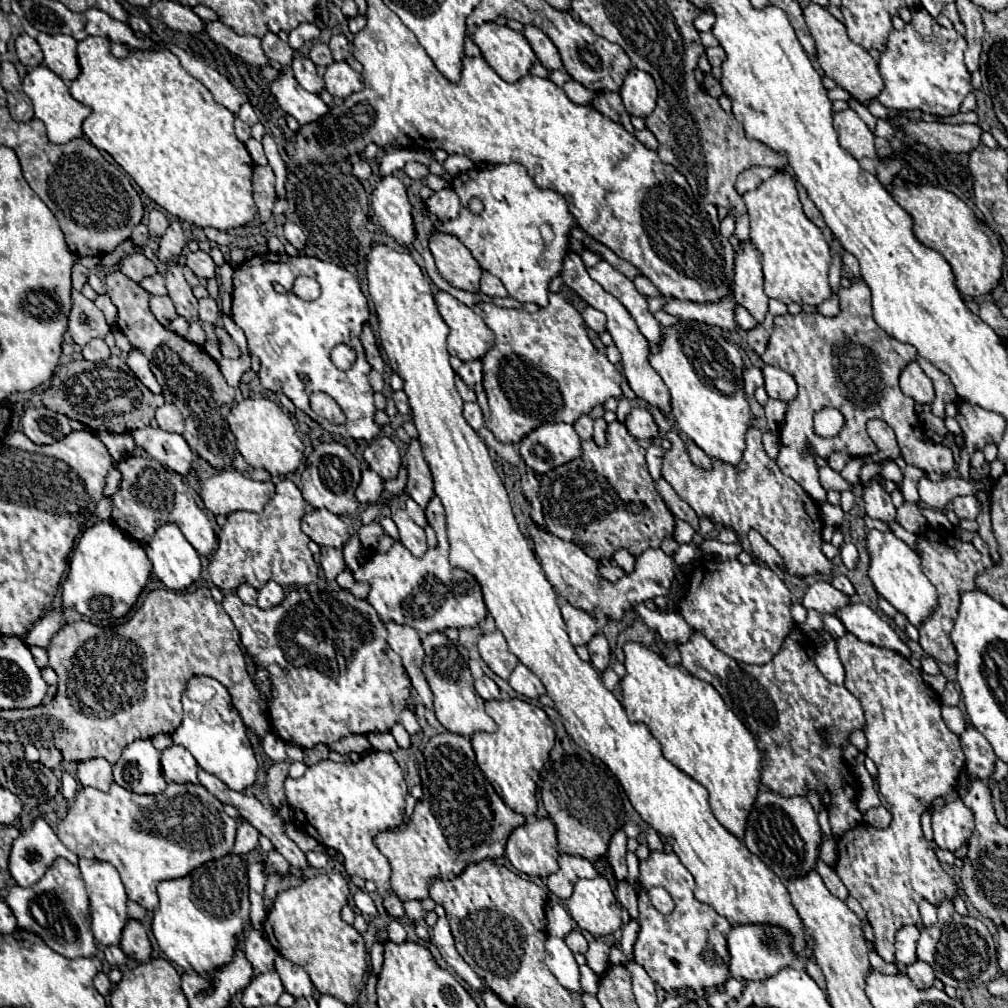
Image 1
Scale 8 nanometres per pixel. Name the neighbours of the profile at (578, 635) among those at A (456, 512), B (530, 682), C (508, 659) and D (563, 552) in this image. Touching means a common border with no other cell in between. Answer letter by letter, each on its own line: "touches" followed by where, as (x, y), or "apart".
A: touches (565, 626)
B: apart
C: apart
D: touches (577, 607)

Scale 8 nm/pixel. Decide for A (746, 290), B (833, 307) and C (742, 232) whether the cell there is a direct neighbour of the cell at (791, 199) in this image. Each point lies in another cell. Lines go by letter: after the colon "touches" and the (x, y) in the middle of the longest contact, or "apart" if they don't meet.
A: touches (761, 267)
B: touches (825, 300)
C: touches (749, 222)

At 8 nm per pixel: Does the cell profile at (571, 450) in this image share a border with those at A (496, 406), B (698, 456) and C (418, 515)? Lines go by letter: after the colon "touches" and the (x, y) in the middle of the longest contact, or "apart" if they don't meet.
A: touches (540, 425)
B: apart
C: apart

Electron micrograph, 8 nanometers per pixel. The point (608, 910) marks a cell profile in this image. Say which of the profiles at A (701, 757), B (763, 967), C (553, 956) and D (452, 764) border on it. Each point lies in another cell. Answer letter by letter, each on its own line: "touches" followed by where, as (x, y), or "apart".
A: apart
B: apart
C: apart
D: apart

